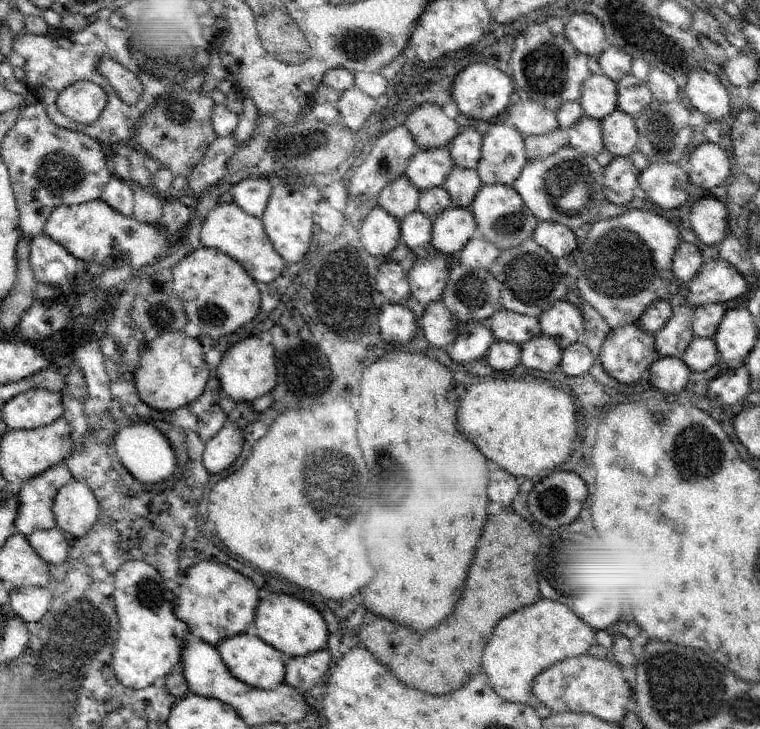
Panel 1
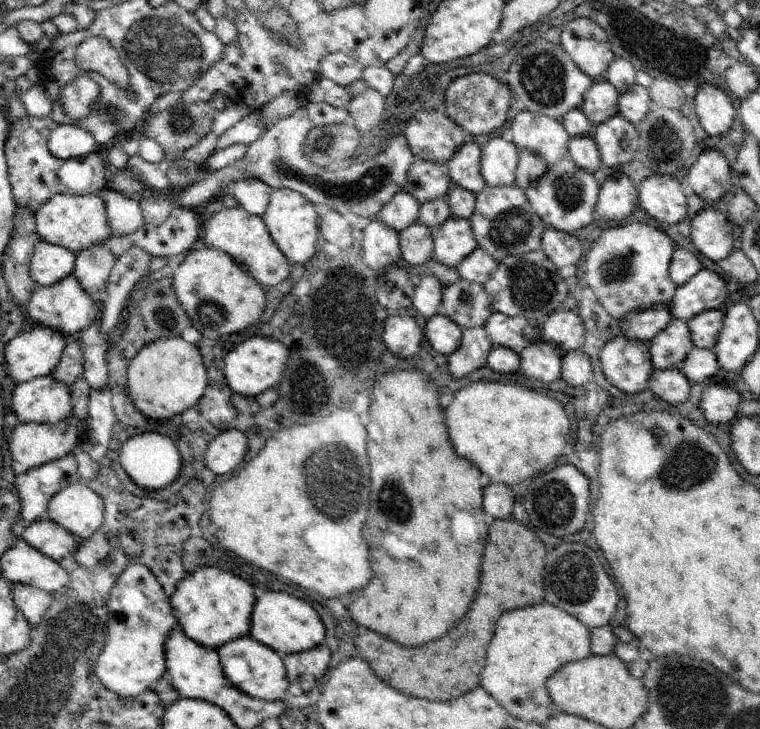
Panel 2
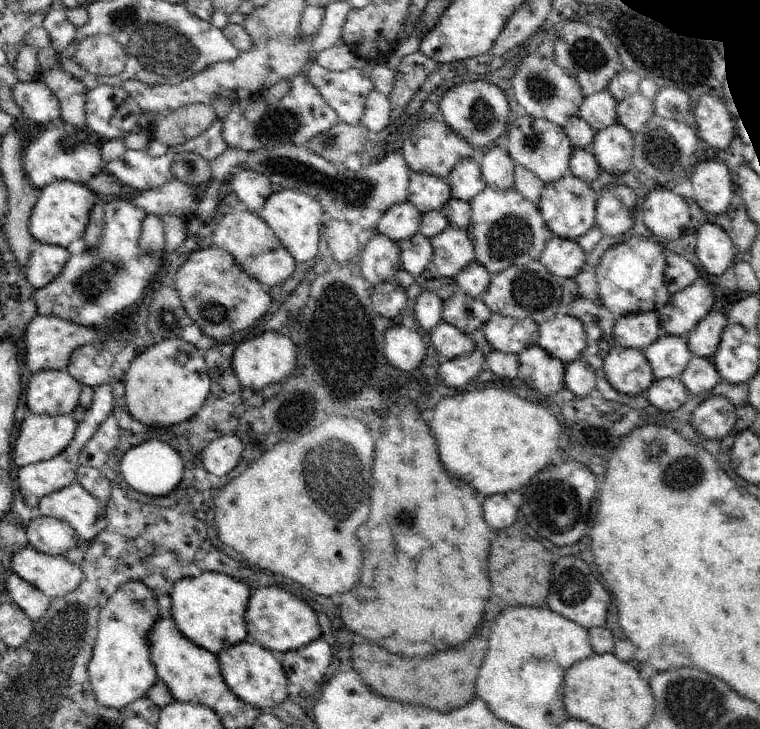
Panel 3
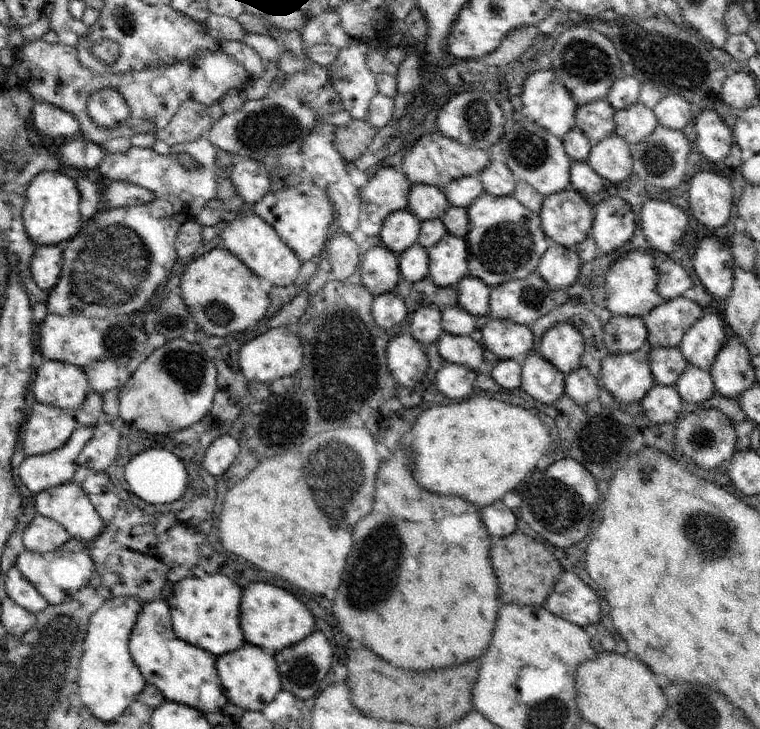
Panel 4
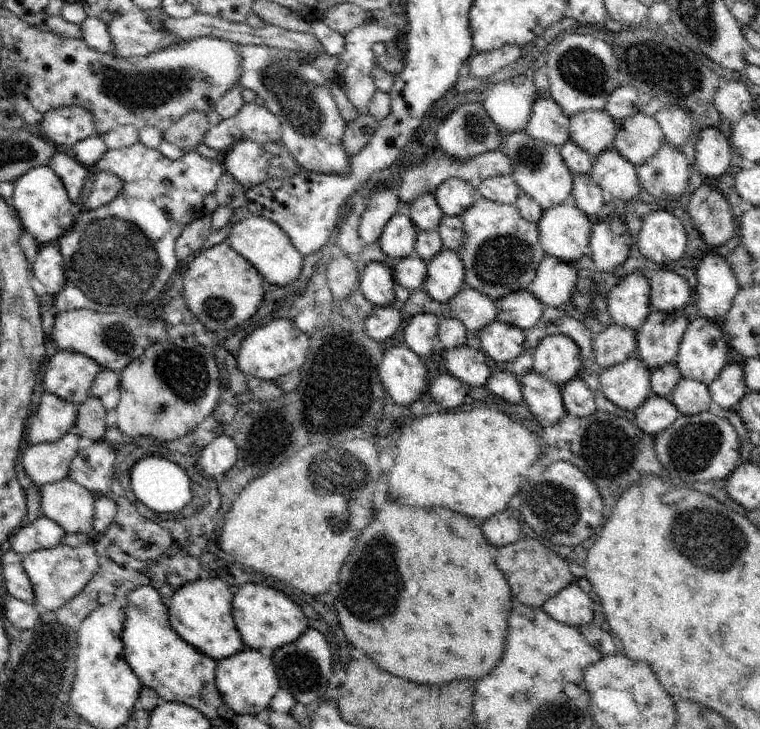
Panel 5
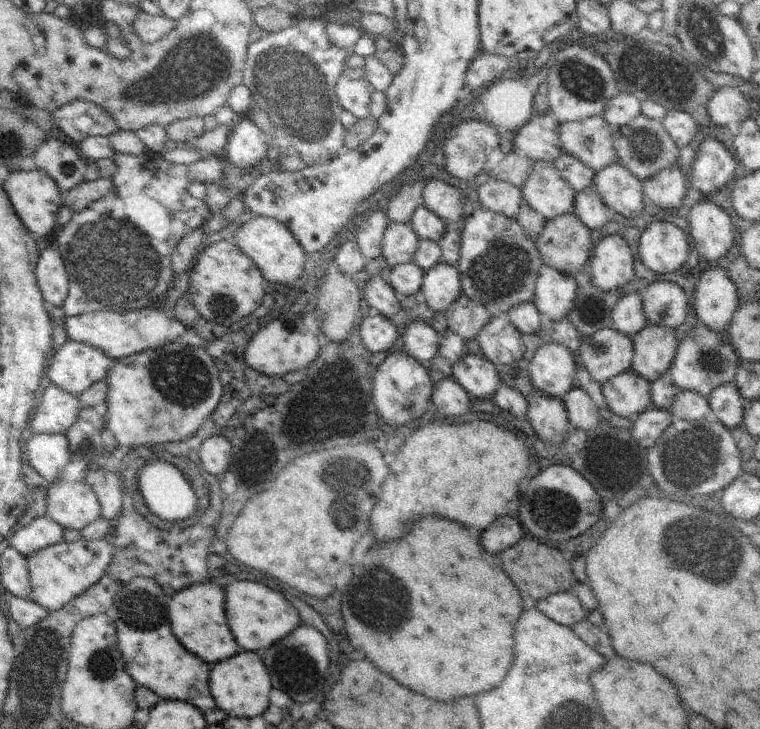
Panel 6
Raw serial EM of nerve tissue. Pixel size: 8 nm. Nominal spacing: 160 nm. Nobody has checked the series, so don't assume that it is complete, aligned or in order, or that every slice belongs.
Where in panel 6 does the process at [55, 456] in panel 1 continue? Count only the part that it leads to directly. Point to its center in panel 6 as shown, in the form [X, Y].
[57, 412]

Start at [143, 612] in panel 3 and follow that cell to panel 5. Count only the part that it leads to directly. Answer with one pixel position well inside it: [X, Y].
[105, 692]

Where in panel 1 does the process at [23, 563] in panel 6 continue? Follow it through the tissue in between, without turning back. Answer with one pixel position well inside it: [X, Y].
[31, 604]

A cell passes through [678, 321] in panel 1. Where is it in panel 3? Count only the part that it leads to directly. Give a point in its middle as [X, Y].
[668, 357]

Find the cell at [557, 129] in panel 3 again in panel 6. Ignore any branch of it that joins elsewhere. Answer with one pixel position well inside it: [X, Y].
[546, 191]

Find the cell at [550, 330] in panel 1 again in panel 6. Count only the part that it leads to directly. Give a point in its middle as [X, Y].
[552, 371]

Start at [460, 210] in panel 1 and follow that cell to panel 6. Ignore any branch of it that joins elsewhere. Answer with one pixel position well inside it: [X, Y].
[442, 284]

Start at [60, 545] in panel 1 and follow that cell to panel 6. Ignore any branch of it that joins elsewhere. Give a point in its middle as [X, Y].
[43, 533]

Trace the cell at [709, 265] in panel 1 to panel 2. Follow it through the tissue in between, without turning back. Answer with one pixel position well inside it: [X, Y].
[708, 290]

